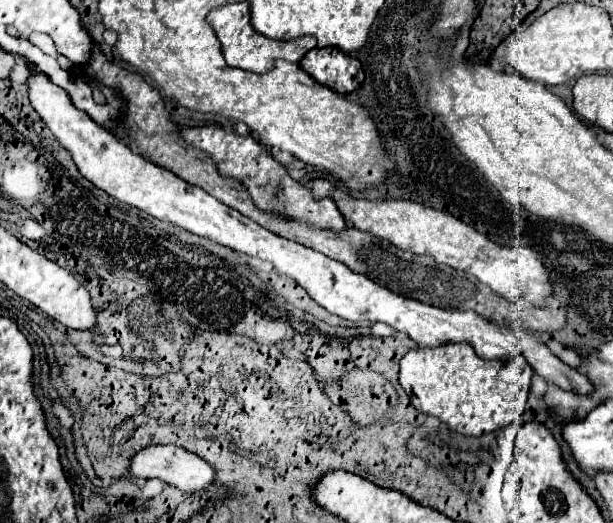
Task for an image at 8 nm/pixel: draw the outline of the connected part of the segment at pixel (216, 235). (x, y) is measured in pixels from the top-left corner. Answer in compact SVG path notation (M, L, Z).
M25 63L27 71L29 71L29 79L27 79L27 89L29 89L29 101L33 105L33 109L39 113L39 117L43 119L43 123L51 129L51 133L57 137L57 141L71 153L79 173L85 177L85 179L91 179L91 183L95 187L99 187L101 191L109 193L109 195L133 195L133 207L161 219L161 221L169 221L173 225L179 225L195 235L201 235L201 237L207 237L215 243L221 243L225 247L231 247L231 249L237 249L241 253L247 253L247 255L253 255L253 257L259 257L263 261L269 261L273 263L273 267L283 273L283 275L289 275L293 277L301 287L307 289L307 293L321 305L325 307L329 313L335 313L343 319L349 319L349 321L383 321L387 325L391 325L393 329L397 331L403 331L407 333L419 347L439 347L439 345L445 345L445 343L469 343L473 345L475 353L483 359L499 359L499 361L509 361L513 359L515 355L523 355L527 359L527 363L533 367L533 371L537 375L541 375L547 383L555 383L563 389L569 389L569 391L575 391L575 393L591 393L593 385L589 383L589 379L581 373L577 373L573 367L565 365L563 361L559 361L541 341L537 341L533 335L529 335L523 327L499 327L479 315L475 315L473 311L447 311L447 309L437 309L437 307L431 307L431 305L425 305L425 303L419 303L415 299L405 299L405 297L399 297L395 293L391 293L389 289L373 283L371 279L367 279L365 275L359 275L351 269L347 269L345 265L305 247L305 245L299 245L299 243L293 243L293 241L287 241L287 239L281 239L277 237L275 233L271 233L269 229L263 229L261 225L257 225L255 221L251 221L249 217L241 215L239 211L223 205L221 201L213 199L209 193L205 193L201 187L197 185L191 185L187 181L183 181L181 177L177 177L175 173L147 161L145 157L133 153L123 141L119 141L115 135L111 135L107 129L103 129L99 123L95 123L87 113L83 111L77 111L77 107L73 105L71 97L67 95L65 89L57 87L55 83L49 81L49 77L45 73L35 73L33 69L29 69L29 65Z

